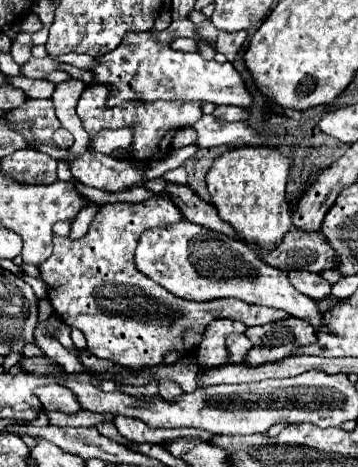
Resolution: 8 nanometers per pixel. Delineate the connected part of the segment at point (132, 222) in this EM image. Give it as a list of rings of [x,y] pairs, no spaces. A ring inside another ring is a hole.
[[[155,195],[141,203],[105,203],[95,215],[89,231],[81,239],[53,235],[53,255],[39,265],[41,281],[47,287],[47,295],[55,313],[61,317],[63,323],[67,323],[69,327],[77,327],[85,335],[87,349],[95,357],[107,359],[127,369],[141,371],[145,367],[159,365],[165,353],[173,349],[181,353],[193,351],[201,343],[203,331],[213,319],[237,319],[237,321],[243,321],[245,325],[265,325],[265,323],[273,323],[289,317],[281,309],[247,305],[239,299],[215,299],[207,303],[187,301],[171,295],[169,291],[153,283],[147,275],[137,271],[133,265],[133,251],[139,243],[141,233],[145,229],[165,227],[169,223],[175,223],[177,219],[183,219],[181,211],[173,203],[169,203],[169,199]]]

